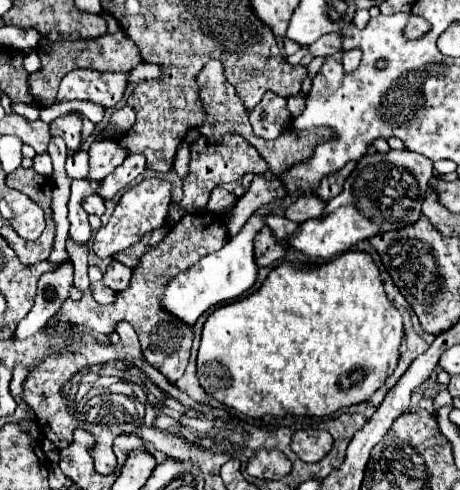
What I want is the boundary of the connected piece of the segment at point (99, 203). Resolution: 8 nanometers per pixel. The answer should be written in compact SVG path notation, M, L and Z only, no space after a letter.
M93 194L93 196L85 198L85 200L83 200L83 208L85 208L85 212L87 212L87 214L95 214L95 216L103 216L103 212L105 212L103 198L101 198L101 196L97 196L97 194Z

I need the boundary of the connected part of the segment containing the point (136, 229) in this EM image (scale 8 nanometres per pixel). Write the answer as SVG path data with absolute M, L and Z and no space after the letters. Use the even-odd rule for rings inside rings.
M161 178L143 180L141 184L137 184L135 188L127 190L121 196L121 200L119 200L111 220L107 222L107 226L97 230L97 234L93 238L93 244L91 244L91 250L99 258L111 258L115 252L121 252L121 250L133 246L135 242L139 242L139 238L143 234L147 234L147 232L165 224L169 206L171 206L171 186Z

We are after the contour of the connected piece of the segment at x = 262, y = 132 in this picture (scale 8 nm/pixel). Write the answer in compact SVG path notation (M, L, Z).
M265 94L265 98L249 114L249 122L257 136L275 140L291 122L291 114L285 106L285 98L277 94Z

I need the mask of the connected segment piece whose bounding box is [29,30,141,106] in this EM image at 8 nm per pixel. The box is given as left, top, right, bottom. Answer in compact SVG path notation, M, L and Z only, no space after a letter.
M123 30L117 34L103 34L93 40L77 40L77 42L65 40L65 42L55 44L55 42L49 42L43 38L35 50L39 52L43 68L29 76L29 84L31 84L33 94L37 94L37 98L41 98L41 102L45 102L45 106L49 106L53 102L61 78L71 70L93 68L93 70L105 70L105 72L129 72L141 62L135 42L127 34L123 34Z

